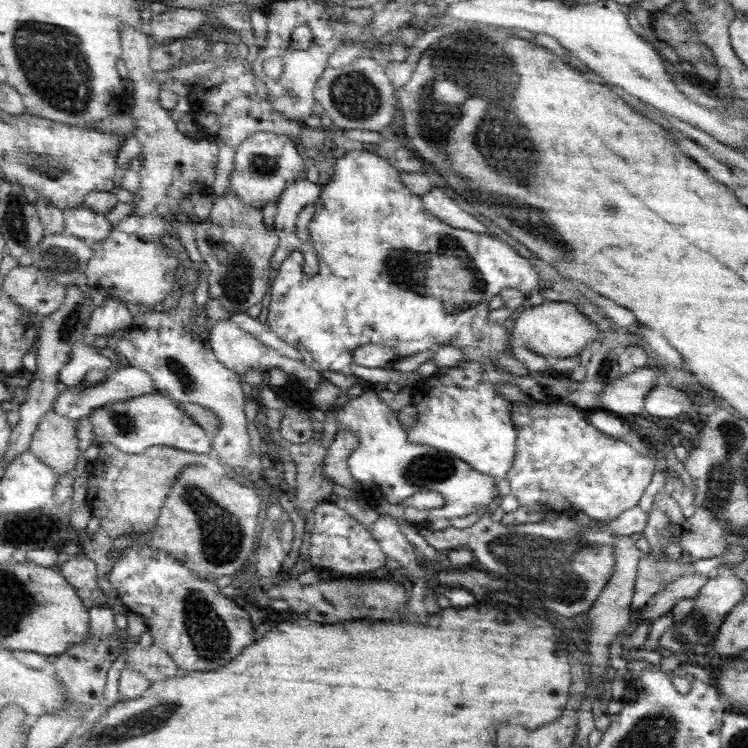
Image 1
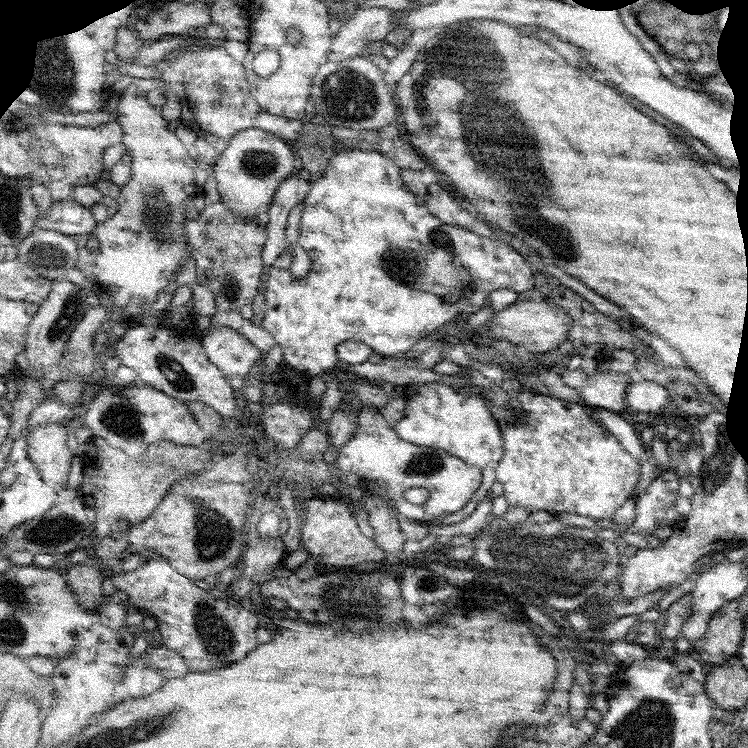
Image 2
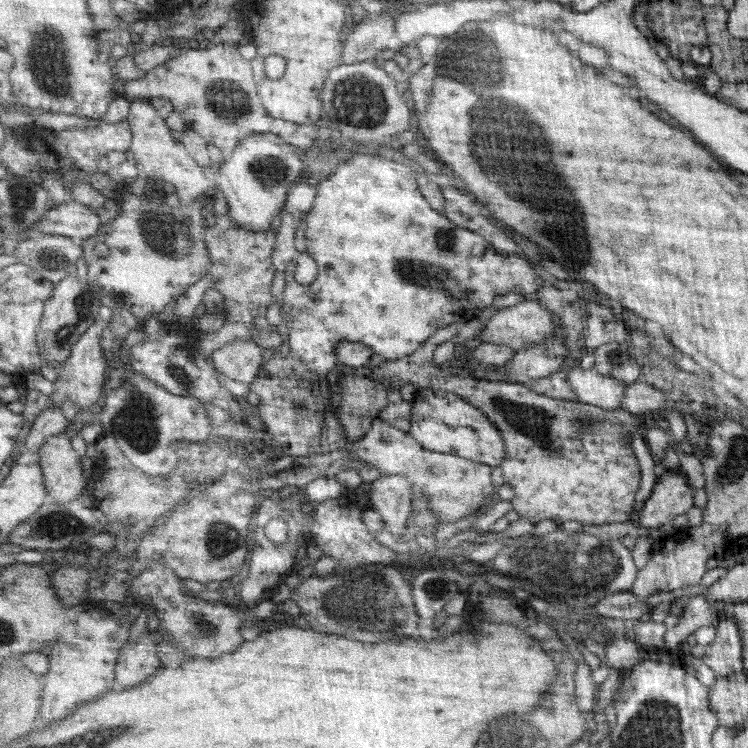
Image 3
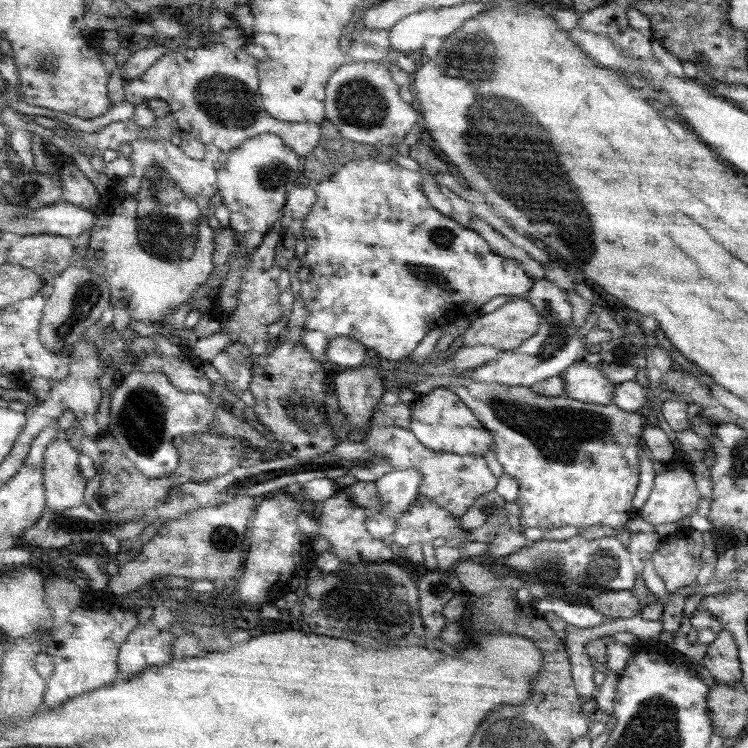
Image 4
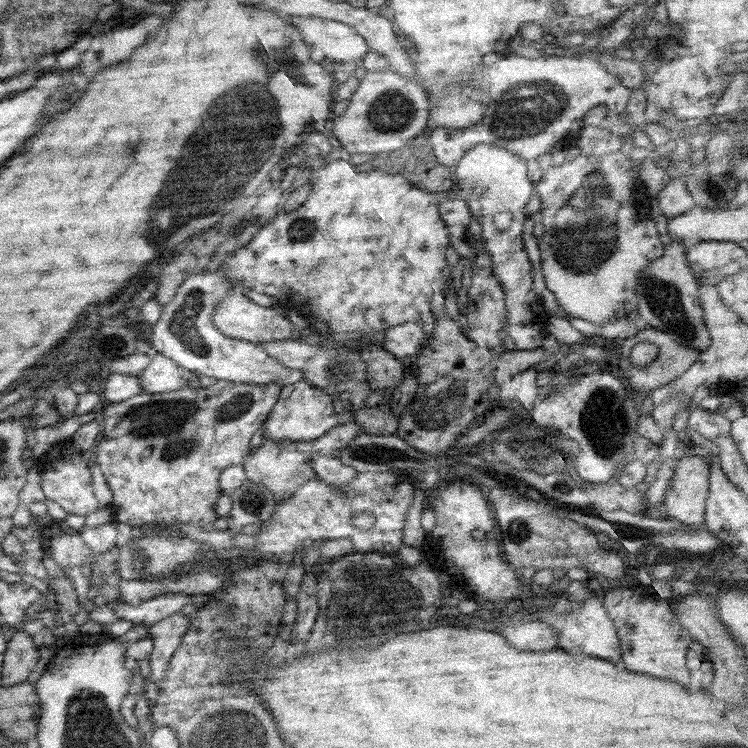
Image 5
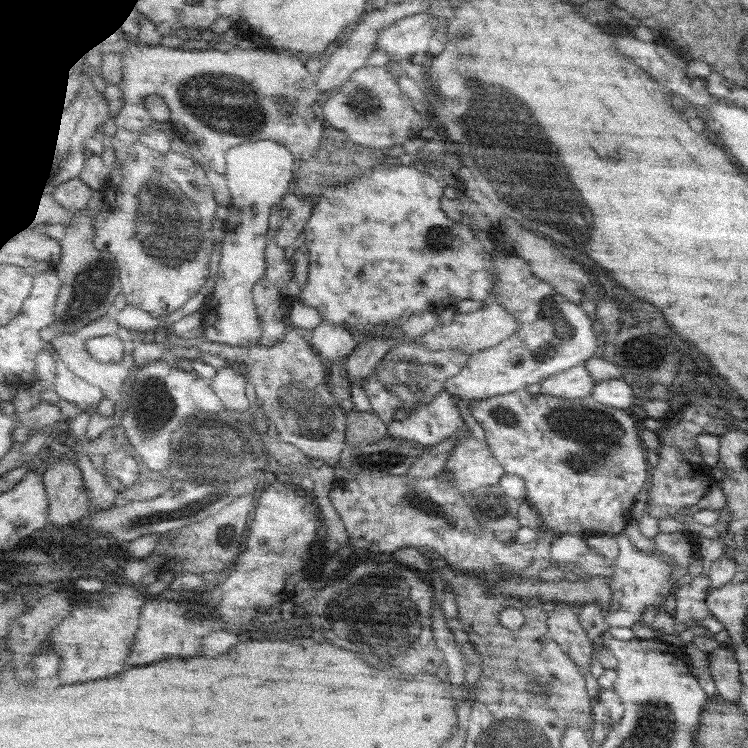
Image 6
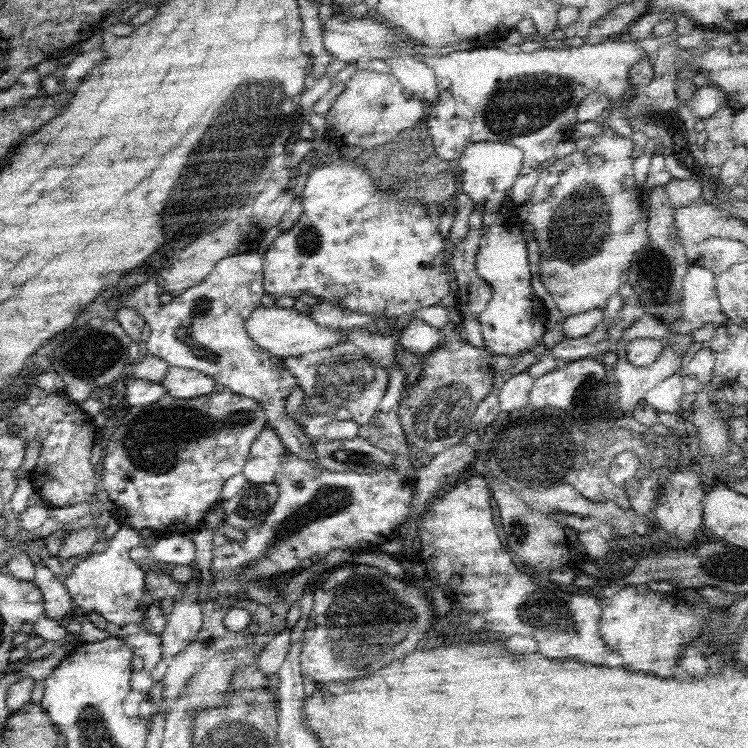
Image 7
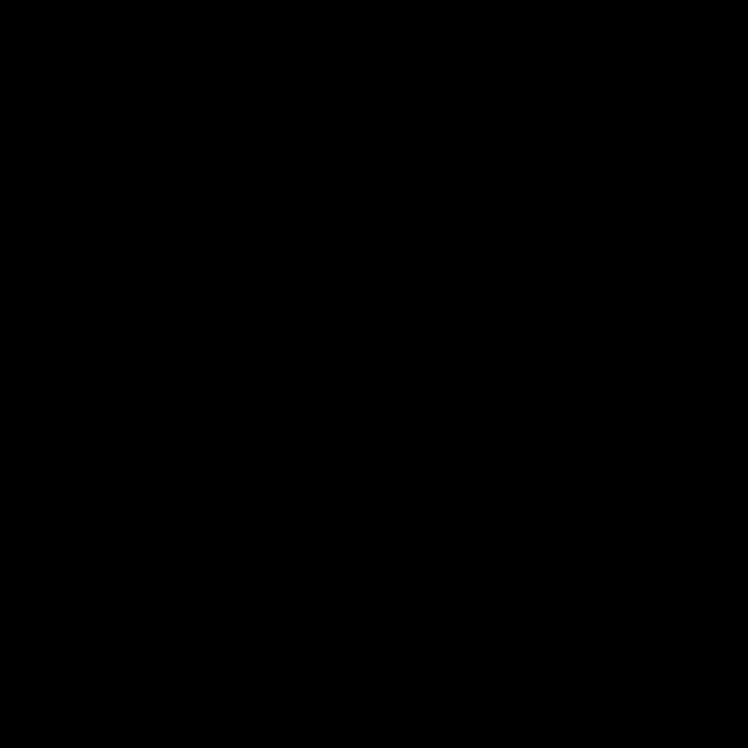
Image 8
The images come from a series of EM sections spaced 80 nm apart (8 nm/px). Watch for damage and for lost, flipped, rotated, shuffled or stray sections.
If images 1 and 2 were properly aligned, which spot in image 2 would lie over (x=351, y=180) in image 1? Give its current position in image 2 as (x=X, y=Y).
(x=343, y=176)

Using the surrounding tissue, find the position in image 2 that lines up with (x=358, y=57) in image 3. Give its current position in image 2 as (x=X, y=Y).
(x=350, y=53)

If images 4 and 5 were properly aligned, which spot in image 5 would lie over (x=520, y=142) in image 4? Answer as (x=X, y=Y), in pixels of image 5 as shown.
(x=222, y=135)

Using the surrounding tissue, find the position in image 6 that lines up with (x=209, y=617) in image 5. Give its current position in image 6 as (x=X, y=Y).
(x=533, y=624)

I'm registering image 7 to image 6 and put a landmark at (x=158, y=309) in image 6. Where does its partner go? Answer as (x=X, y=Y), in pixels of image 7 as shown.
(x=589, y=309)

